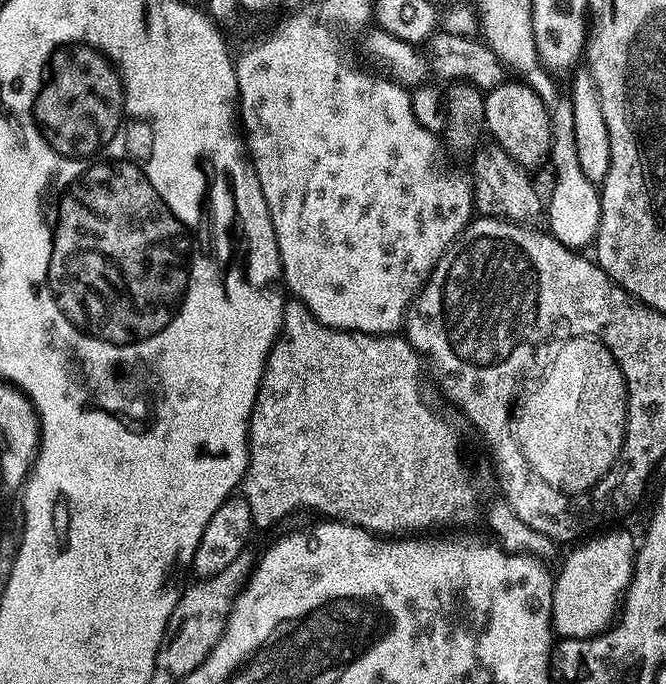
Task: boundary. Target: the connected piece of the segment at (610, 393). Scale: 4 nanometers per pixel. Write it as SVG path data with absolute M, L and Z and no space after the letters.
M584 332L584 340L574 340L560 348L544 384L540 386L540 382L534 382L534 386L528 386L522 394L520 408L507 410L508 438L518 448L526 466L534 474L540 474L546 484L590 490L596 487L610 466L614 466L622 450L624 422L628 411L628 398L623 387L619 383L612 384L612 372L614 376L616 369L618 358L610 354L610 346L606 346L602 338L594 336L594 332Z

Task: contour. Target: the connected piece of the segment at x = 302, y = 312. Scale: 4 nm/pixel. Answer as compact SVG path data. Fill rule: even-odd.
M292 298L285 303L280 334L272 343L272 349L264 362L262 382L252 417L248 419L248 469L242 481L242 496L249 503L250 514L257 529L270 527L275 520L282 519L295 508L313 508L324 515L321 517L355 524L357 528L367 528L370 532L402 534L405 533L402 531L410 528L429 529L426 527L430 524L448 520L455 512L463 510L464 503L468 500L468 468L460 464L460 444L456 441L456 432L442 417L435 416L424 405L424 400L420 397L422 360L417 349L405 337L404 340L400 334L346 332L342 328L331 328L323 324L300 299Z

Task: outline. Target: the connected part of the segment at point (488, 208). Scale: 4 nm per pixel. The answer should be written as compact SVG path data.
M495 142L481 143L471 153L472 176L470 187L474 208L480 216L494 216L497 220L511 220L513 222L536 222L541 219L542 200L532 185L529 173L502 146Z

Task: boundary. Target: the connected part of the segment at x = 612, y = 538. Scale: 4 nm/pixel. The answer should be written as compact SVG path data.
M612 526L601 536L589 535L564 560L552 585L552 624L557 637L590 639L608 631L617 619L636 562L638 540L624 526Z

